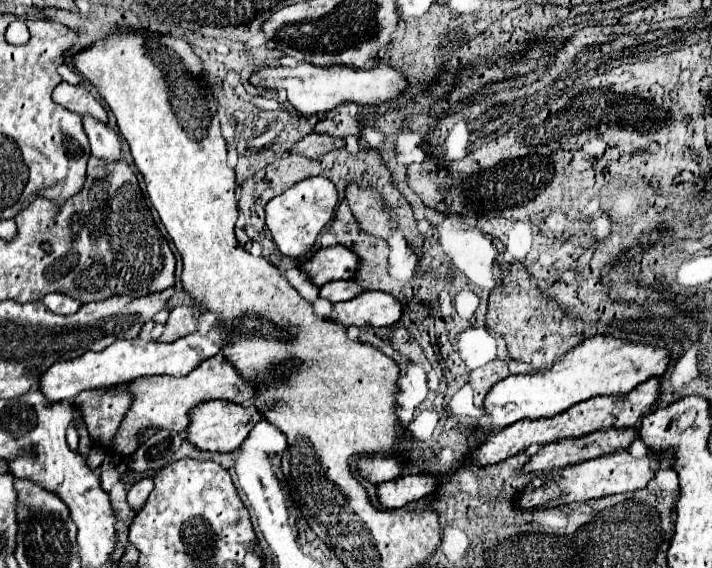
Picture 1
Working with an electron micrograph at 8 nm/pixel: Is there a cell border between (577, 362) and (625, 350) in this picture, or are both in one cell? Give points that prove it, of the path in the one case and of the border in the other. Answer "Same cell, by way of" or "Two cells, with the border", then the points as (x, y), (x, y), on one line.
Same cell, by way of (579, 364)

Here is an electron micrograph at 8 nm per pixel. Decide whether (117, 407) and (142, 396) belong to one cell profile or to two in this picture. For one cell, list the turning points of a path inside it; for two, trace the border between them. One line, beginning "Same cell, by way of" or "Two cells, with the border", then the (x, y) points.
Two cells, with the border (113, 451), (115, 435), (118, 433), (119, 427), (132, 403), (132, 395), (127, 391), (126, 384)

